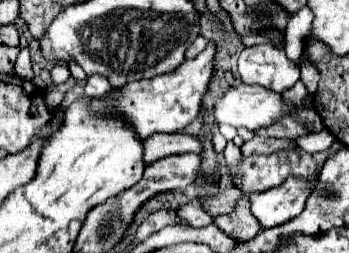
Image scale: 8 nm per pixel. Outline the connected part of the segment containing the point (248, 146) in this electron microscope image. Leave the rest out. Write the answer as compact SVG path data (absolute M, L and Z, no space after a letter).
M255 135L251 141L245 141L241 147L243 155L251 153L275 153L275 149L293 149L293 141L283 141L283 139L273 139L273 137L259 137Z

